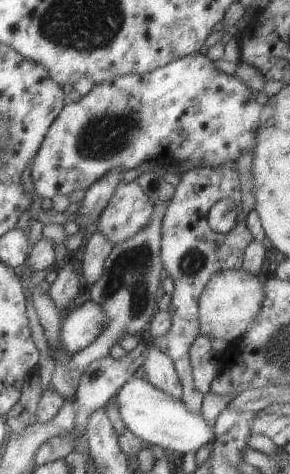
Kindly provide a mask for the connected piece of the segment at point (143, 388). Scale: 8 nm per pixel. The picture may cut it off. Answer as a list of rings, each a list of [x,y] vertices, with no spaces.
[[[133,377],[124,383],[115,392],[113,402],[127,430],[141,441],[159,445],[164,451],[175,452],[175,455],[182,456],[187,451],[195,452],[204,443],[214,440],[214,431],[209,429],[201,413],[190,412],[180,399],[167,395],[143,379]]]

